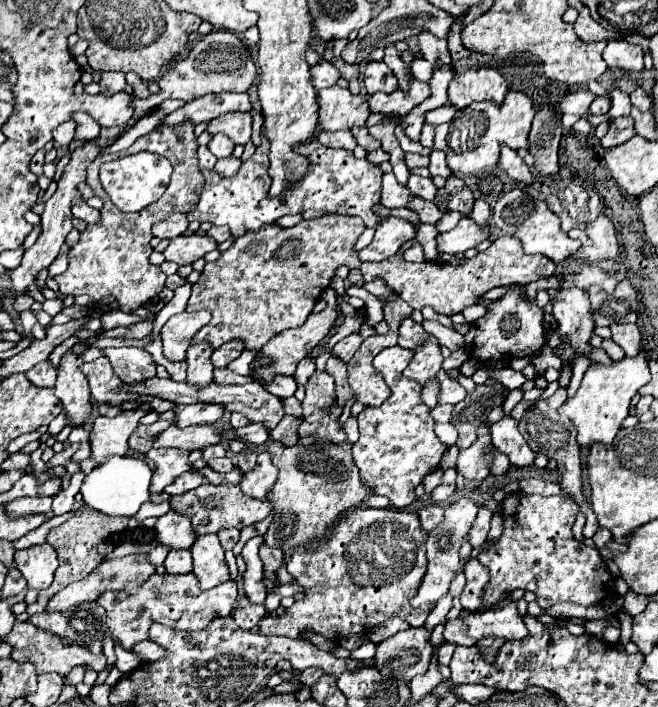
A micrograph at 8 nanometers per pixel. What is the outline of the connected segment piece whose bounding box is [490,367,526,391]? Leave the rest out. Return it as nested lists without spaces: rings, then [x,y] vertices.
[[[504,367],[504,369],[500,369],[500,371],[492,371],[490,377],[494,377],[496,381],[500,381],[502,385],[506,385],[510,391],[512,391],[512,389],[518,389],[518,387],[522,387],[522,385],[526,383],[524,373],[522,373],[522,371],[514,371],[514,369],[510,369],[510,367]]]

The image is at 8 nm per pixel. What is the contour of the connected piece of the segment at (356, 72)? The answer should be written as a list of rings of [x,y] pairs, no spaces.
[[[336,59],[334,65],[340,69],[342,77],[348,81],[348,89],[352,95],[358,95],[360,93],[360,69],[356,65],[348,65],[346,61],[342,59]]]

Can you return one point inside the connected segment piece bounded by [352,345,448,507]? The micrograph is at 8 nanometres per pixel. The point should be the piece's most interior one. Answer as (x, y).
(393, 460)

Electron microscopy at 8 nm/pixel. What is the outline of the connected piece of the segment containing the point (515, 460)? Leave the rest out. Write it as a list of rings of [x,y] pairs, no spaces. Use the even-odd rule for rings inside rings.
[[[502,417],[500,421],[490,425],[490,435],[492,435],[492,443],[508,455],[510,463],[514,467],[534,467],[534,459],[536,453],[528,447],[528,443],[524,441],[524,437],[518,431],[518,421],[514,421],[512,417]]]

